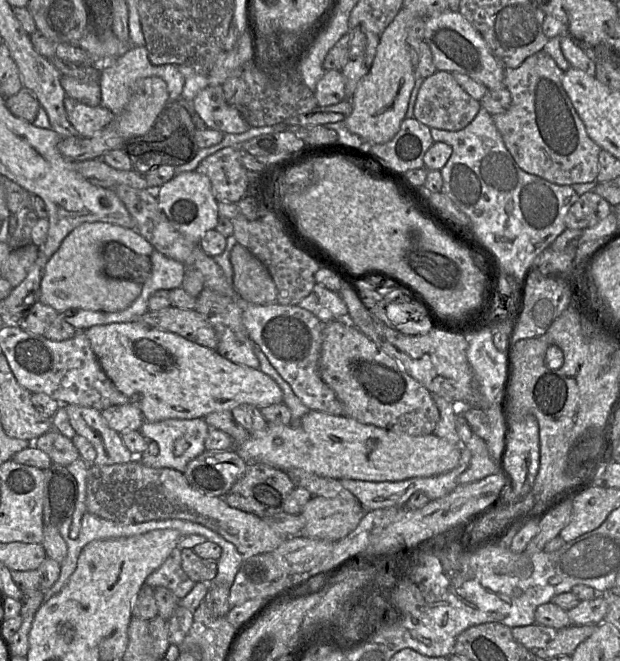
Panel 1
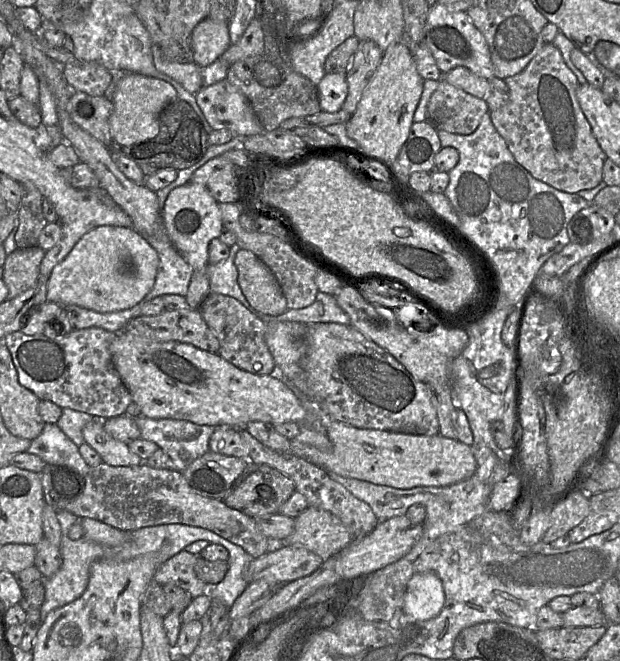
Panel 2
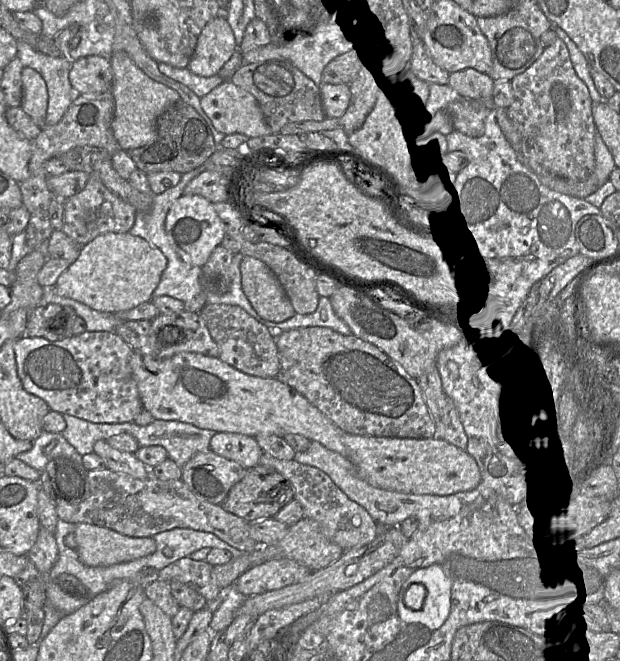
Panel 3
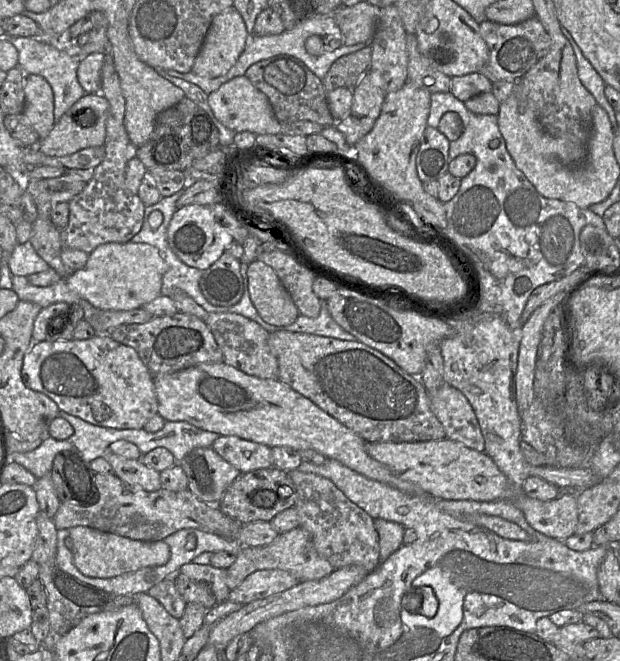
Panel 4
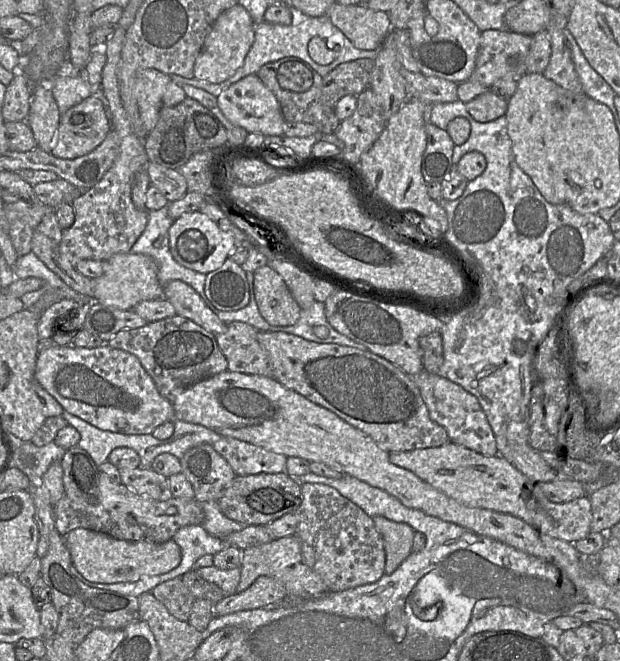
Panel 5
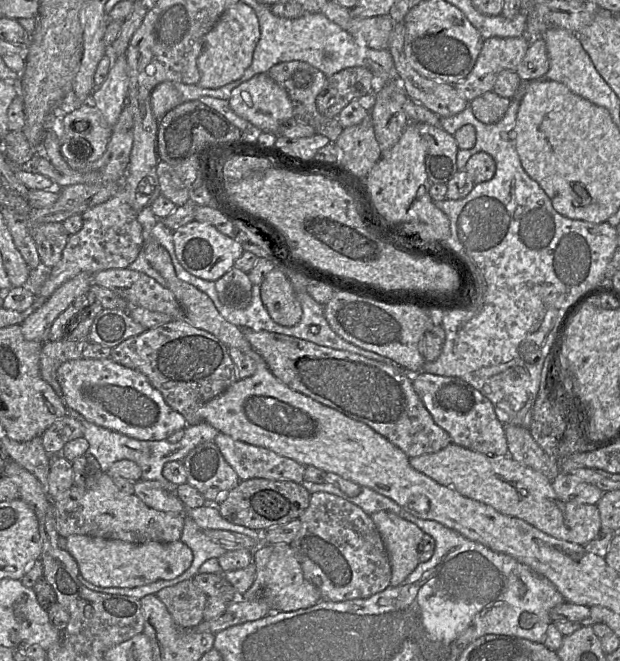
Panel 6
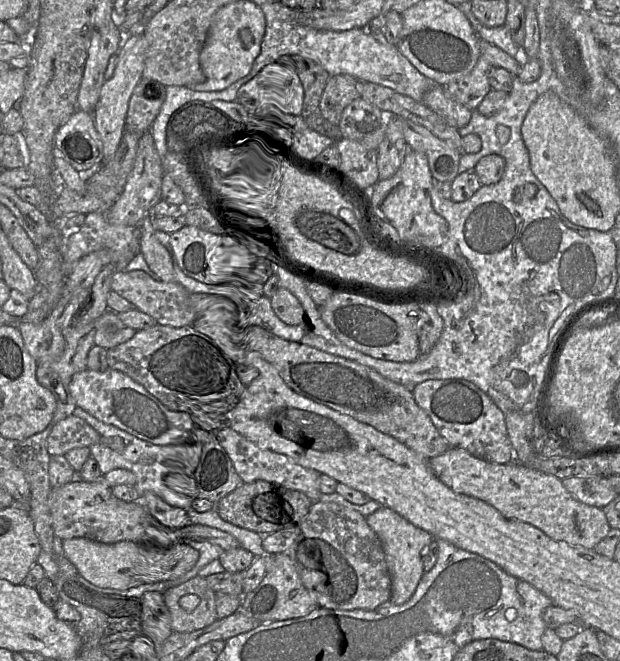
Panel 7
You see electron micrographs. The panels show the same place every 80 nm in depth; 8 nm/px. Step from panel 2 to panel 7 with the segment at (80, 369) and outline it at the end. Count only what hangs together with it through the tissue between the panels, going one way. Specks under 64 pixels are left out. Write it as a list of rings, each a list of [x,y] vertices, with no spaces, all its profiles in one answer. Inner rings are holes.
[[[87,368],[78,372],[71,378],[69,391],[77,407],[85,410],[98,420],[116,426],[144,441],[152,443],[172,442],[185,437],[192,430],[190,423],[171,409],[161,398],[154,396],[143,385],[115,369],[95,371]]]

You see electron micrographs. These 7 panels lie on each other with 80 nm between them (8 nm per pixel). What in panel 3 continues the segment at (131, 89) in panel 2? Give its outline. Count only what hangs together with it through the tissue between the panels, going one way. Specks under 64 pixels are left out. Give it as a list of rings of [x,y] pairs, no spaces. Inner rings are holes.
[[[125,51],[114,53],[110,63],[114,74],[111,96],[115,104],[111,128],[120,147],[130,151],[155,140],[158,117],[181,97],[174,89],[150,78]]]

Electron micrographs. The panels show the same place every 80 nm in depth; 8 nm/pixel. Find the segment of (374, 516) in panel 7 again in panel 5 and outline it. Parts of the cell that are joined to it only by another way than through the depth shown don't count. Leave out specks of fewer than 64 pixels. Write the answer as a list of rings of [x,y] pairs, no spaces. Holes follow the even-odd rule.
[[[383,516],[373,517],[373,523],[383,541],[385,573],[391,574],[412,553],[415,530]]]

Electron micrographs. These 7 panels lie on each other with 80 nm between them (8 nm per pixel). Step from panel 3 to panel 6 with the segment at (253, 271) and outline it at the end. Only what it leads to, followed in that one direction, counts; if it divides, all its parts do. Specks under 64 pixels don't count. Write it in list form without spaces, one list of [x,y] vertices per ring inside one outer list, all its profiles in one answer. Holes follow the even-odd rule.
[[[278,267],[270,271],[260,285],[261,299],[274,322],[293,327],[302,317],[302,307],[297,294]]]

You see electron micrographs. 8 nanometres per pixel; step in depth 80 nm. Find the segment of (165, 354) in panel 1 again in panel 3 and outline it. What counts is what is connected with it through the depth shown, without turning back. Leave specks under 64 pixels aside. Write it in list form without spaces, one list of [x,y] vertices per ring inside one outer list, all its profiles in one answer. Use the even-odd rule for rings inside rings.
[[[134,351],[129,365],[143,407],[155,420],[181,421],[202,429],[252,437],[258,434],[300,434],[349,457],[342,442],[343,432],[305,397],[278,378],[248,375],[219,357],[194,352],[154,359]]]

